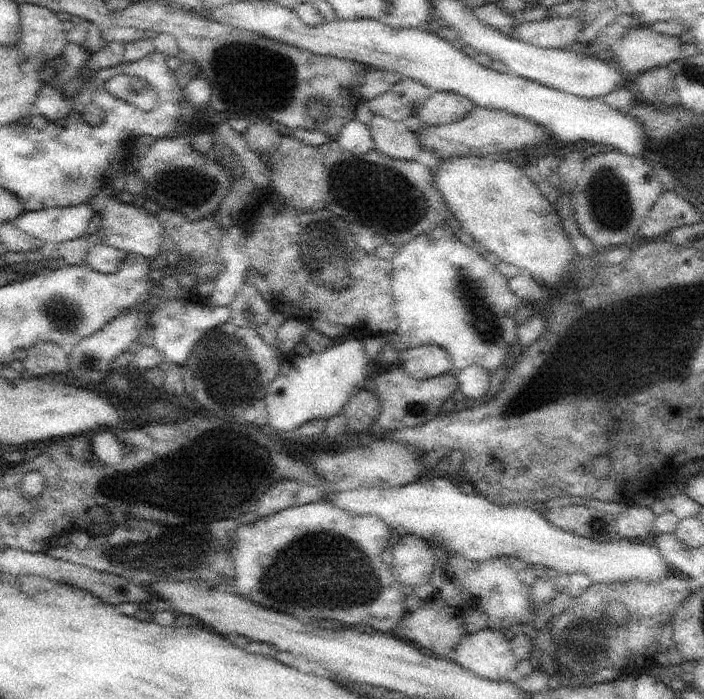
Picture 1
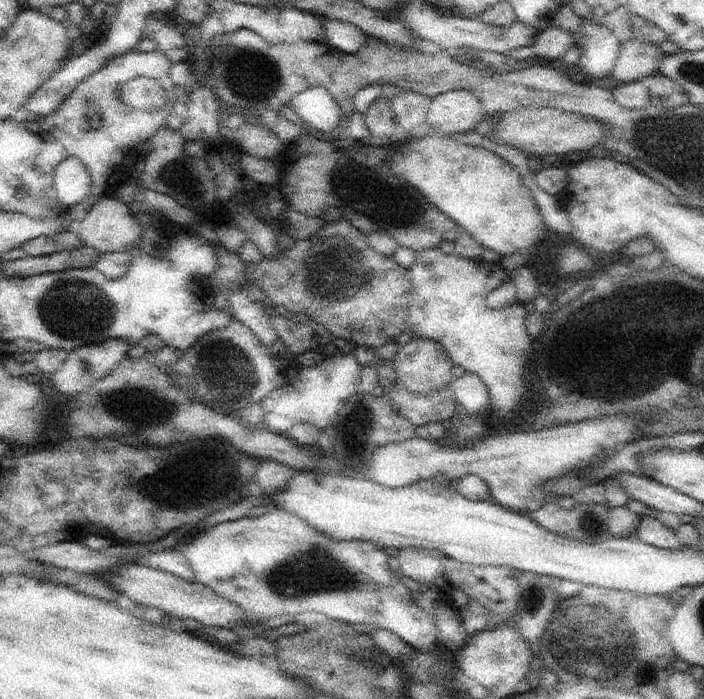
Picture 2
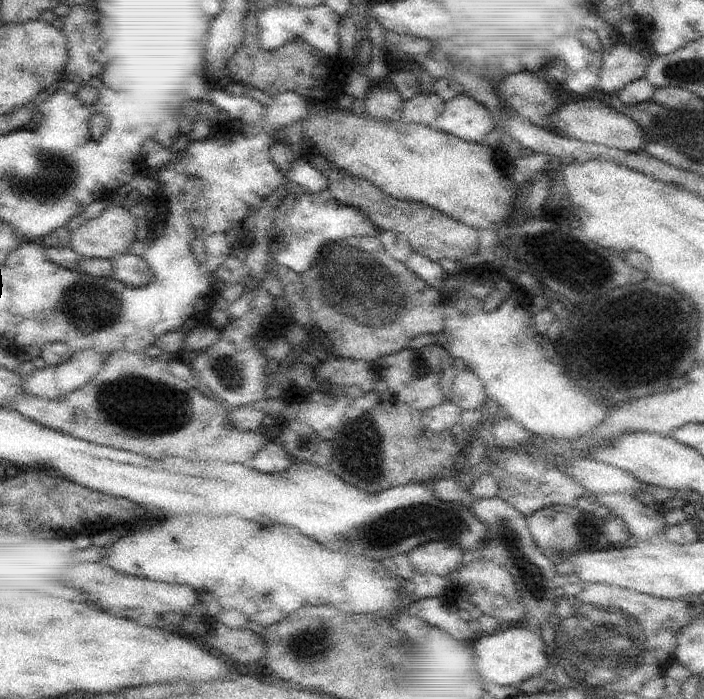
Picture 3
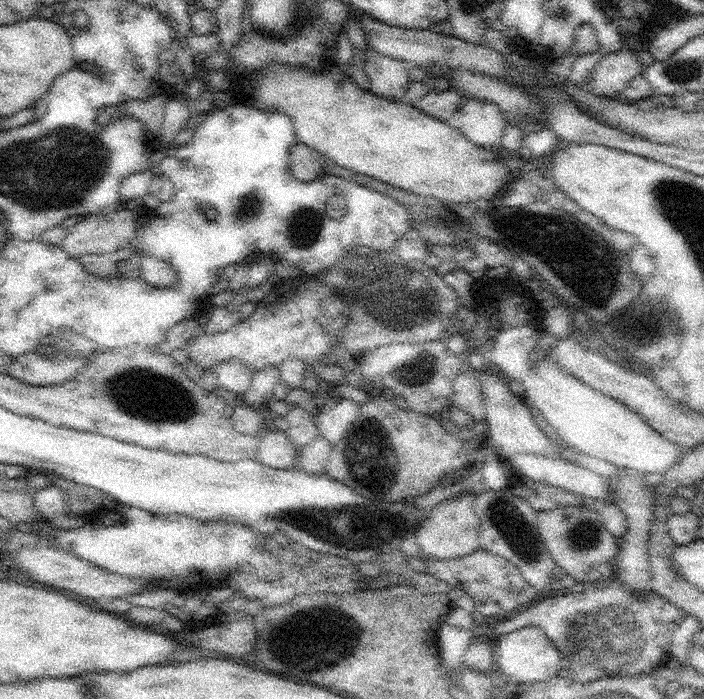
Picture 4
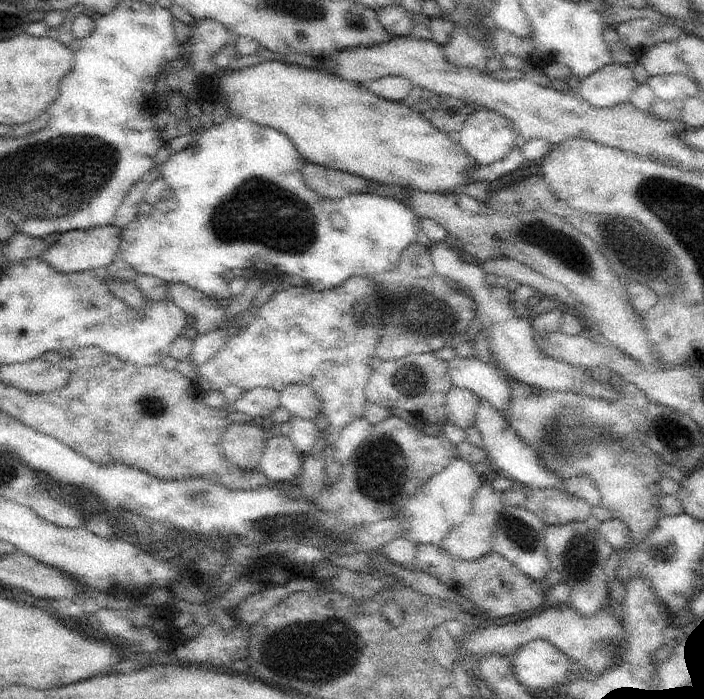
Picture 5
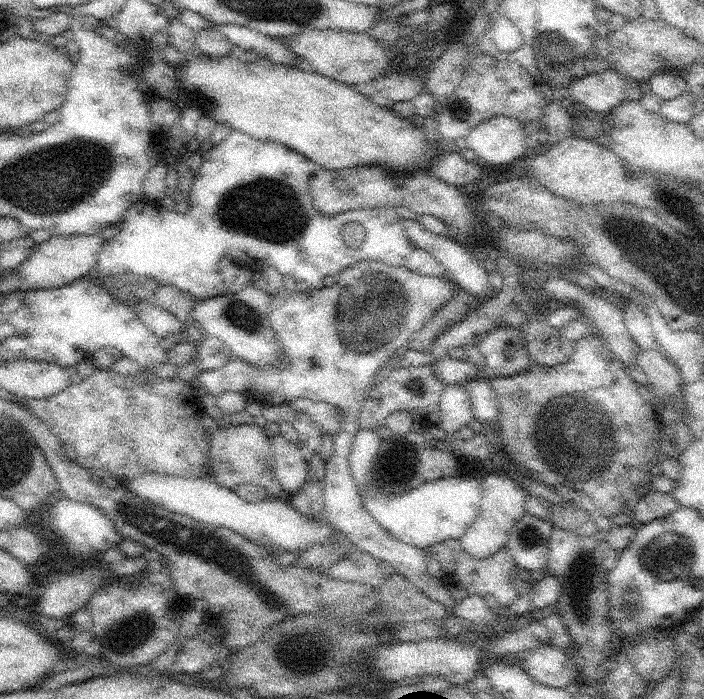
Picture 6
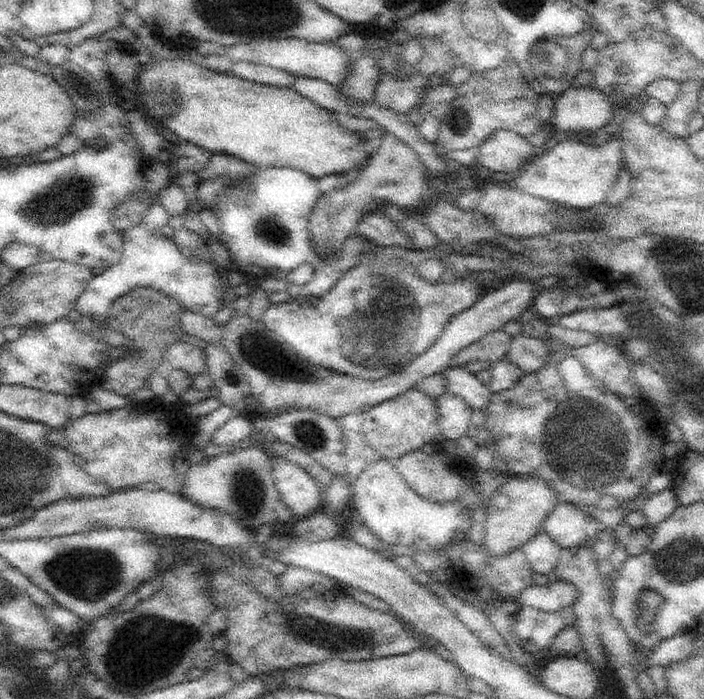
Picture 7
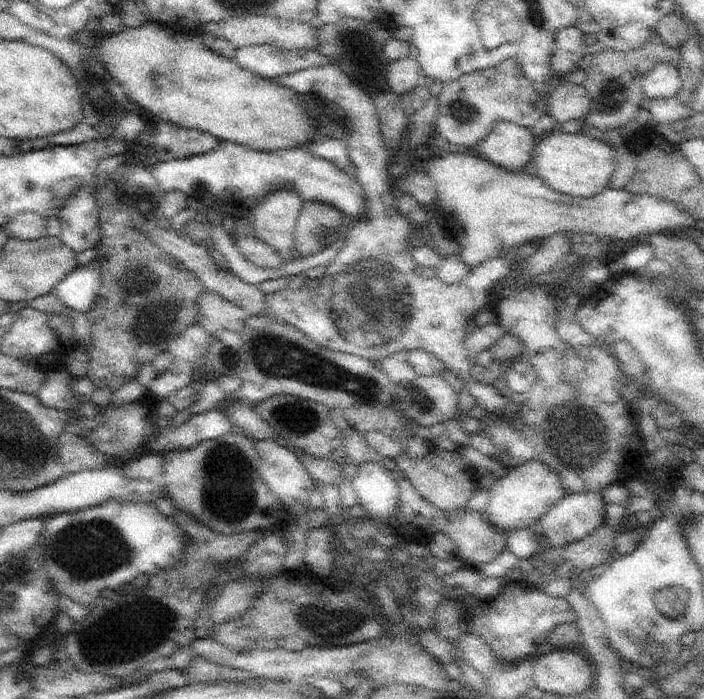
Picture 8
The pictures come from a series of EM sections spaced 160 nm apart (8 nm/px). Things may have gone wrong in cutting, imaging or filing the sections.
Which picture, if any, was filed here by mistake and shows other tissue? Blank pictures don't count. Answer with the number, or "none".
none

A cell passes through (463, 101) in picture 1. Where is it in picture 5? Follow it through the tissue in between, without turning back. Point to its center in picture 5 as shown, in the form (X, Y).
(488, 137)

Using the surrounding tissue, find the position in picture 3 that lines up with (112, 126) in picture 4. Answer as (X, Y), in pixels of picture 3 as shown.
(110, 134)

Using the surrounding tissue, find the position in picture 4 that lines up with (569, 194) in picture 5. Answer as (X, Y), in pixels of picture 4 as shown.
(571, 187)

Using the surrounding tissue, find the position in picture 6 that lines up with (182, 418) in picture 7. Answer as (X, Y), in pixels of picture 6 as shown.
(175, 397)

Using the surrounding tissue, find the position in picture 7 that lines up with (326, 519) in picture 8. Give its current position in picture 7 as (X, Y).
(338, 535)

